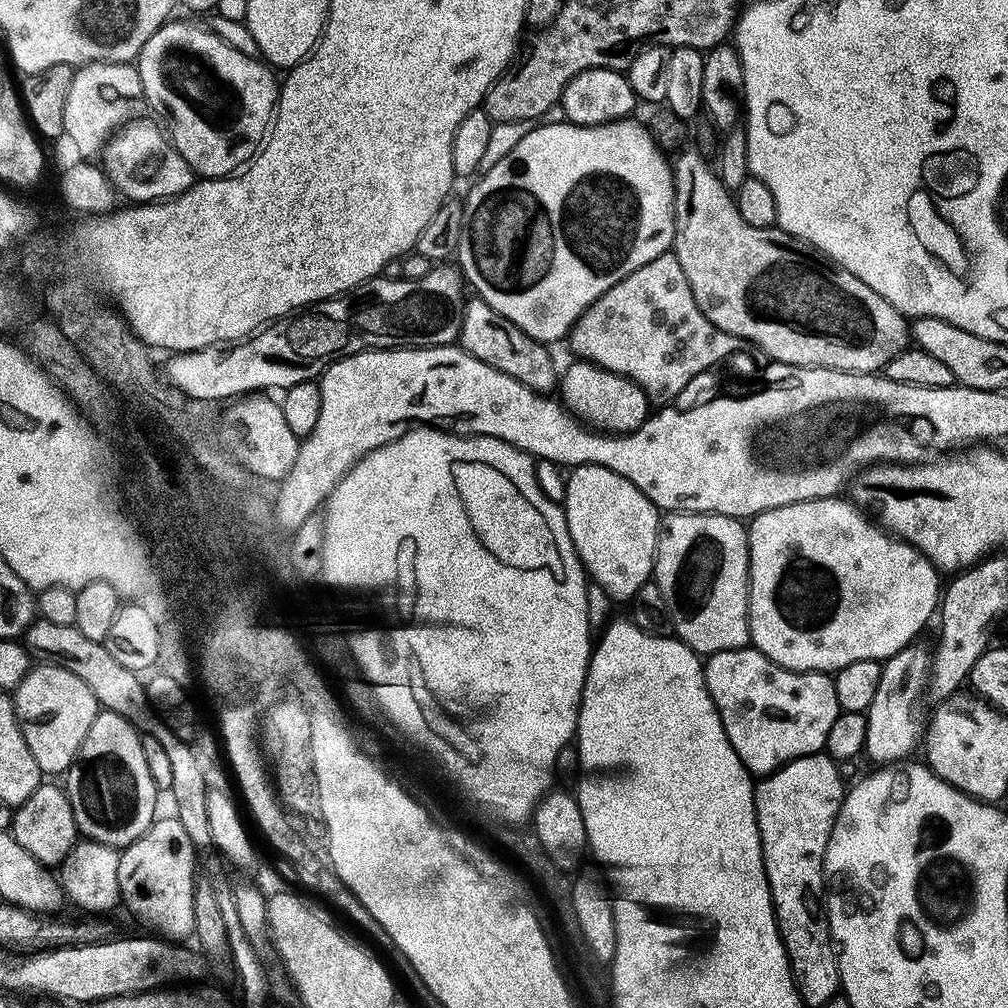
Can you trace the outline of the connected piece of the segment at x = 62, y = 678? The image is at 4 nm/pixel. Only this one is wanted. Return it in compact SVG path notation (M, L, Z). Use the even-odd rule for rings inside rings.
M58 662L44 663L48 664L37 663L28 669L26 678L22 678L11 697L34 762L38 762L41 773L56 776L59 772L60 775L67 773L68 767L76 761L78 750L82 742L86 742L86 734L90 734L90 726L94 726L94 718L101 707L94 690L90 690L78 674L72 674Z

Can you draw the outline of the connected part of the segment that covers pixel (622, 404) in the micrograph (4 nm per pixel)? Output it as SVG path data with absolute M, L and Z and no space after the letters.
M579 358L563 370L558 380L559 399L565 408L583 422L589 429L599 430L605 434L623 434L638 430L648 421L650 401L648 395L630 378L617 372L606 370L602 366L592 364Z

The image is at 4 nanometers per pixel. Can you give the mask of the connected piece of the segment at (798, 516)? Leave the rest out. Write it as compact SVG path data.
M844 498L778 506L751 517L747 525L750 640L762 655L791 672L836 674L851 663L889 660L919 637L941 599L941 573L915 544L889 534L840 499Z

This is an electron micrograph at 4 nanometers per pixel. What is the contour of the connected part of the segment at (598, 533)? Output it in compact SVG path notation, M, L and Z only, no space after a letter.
M577 464L571 469L568 485L564 488L562 507L570 530L570 538L576 547L576 555L584 565L585 573L591 583L596 584L612 600L631 601L643 584L649 583L654 576L656 563L656 544L662 531L662 512L656 507L634 482L622 478L614 470L597 464Z

